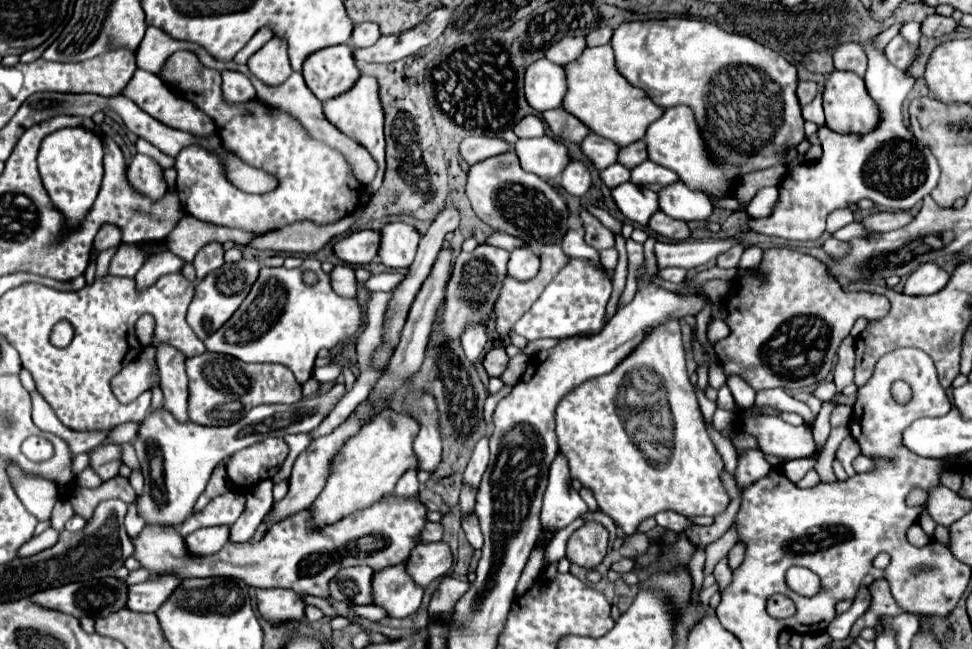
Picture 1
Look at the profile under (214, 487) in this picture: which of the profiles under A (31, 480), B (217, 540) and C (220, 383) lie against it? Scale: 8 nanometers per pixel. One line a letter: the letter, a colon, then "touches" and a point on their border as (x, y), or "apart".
A: apart
B: apart
C: apart

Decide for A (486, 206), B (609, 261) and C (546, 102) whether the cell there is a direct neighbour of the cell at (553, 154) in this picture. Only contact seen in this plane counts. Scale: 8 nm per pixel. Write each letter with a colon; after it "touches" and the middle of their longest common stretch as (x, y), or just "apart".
A: touches (525, 169)
B: apart
C: apart

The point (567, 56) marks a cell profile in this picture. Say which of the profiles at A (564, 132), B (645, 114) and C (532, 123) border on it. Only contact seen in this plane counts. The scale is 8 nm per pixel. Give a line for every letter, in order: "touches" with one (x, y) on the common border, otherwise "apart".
A: apart
B: touches (576, 58)
C: apart

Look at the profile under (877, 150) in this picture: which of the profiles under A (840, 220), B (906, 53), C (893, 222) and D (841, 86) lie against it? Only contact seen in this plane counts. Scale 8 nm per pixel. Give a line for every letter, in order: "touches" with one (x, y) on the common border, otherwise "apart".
A: touches (832, 212)
B: touches (890, 62)
C: touches (890, 210)
D: touches (864, 132)

